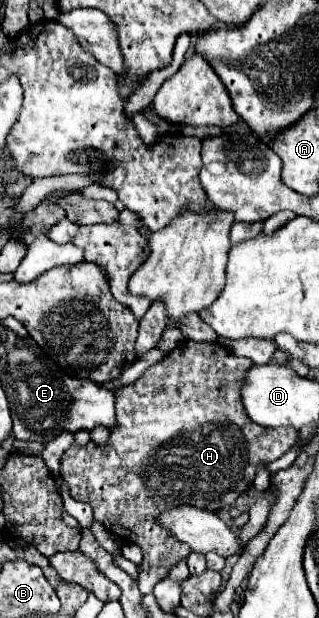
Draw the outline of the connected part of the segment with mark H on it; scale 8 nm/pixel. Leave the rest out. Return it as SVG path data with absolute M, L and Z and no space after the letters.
M185 340L185 344L171 350L161 362L149 366L133 384L115 390L119 426L117 432L111 432L105 448L97 448L93 442L83 448L71 446L61 458L61 474L71 496L89 504L95 520L99 520L111 534L123 542L133 542L143 550L143 562L139 564L141 594L151 594L153 586L169 574L171 566L191 552L187 544L155 524L155 516L161 508L191 504L217 512L223 506L231 506L237 496L253 484L261 462L265 464L281 458L299 440L299 436L269 434L249 420L243 408L241 388L251 366L253 362L249 358L239 358L217 342L201 344Z

